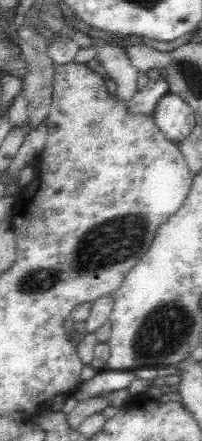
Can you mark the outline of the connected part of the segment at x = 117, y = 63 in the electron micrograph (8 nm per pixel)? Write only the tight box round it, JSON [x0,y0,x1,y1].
[92,41,139,102]

